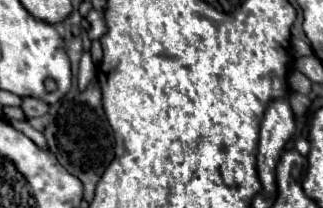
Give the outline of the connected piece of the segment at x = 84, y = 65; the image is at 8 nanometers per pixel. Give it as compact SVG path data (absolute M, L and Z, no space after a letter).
M88 51L82 53L82 59L80 59L80 73L78 73L78 87L80 89L86 89L86 85L94 79L94 63L92 63L92 57Z

